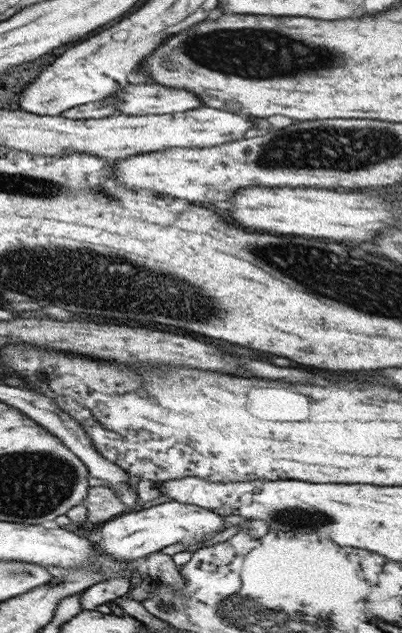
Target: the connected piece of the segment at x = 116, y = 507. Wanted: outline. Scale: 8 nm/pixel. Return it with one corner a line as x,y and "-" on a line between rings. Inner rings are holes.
104,486
88,487
87,495
81,500
86,510
86,520
89,523
104,524
108,520
124,513
135,512
136,506
122,504
112,489

